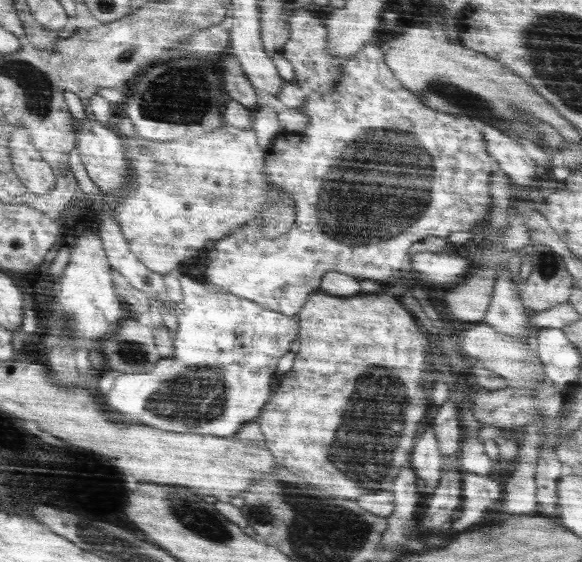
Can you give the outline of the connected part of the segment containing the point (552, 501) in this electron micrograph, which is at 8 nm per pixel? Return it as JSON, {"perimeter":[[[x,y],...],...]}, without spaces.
{"perimeter":[[[544,447],[540,451],[540,459],[536,465],[536,487],[538,487],[538,513],[546,515],[548,519],[558,517],[558,509],[556,509],[556,479],[560,479],[562,471],[562,463],[556,459],[554,449]]]}

